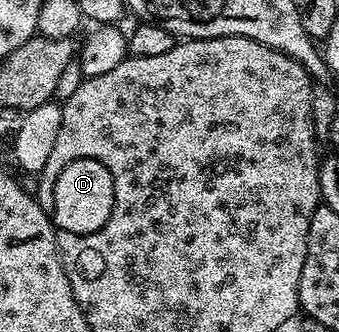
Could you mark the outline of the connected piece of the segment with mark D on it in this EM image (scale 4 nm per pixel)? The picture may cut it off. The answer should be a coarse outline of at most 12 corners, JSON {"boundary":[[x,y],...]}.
{"boundary":[[68,160],[49,192],[65,235],[102,229],[115,204],[112,174]]}

